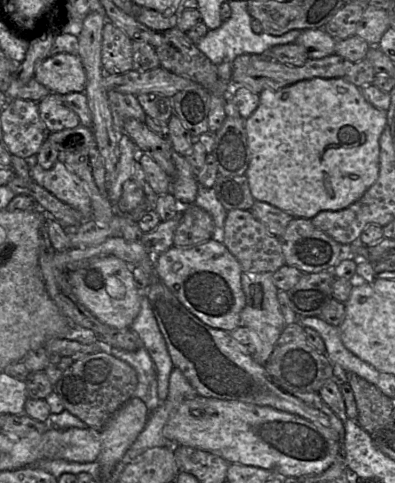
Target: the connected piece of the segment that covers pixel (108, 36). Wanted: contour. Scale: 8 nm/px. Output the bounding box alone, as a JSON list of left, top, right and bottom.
[102,21,133,75]

